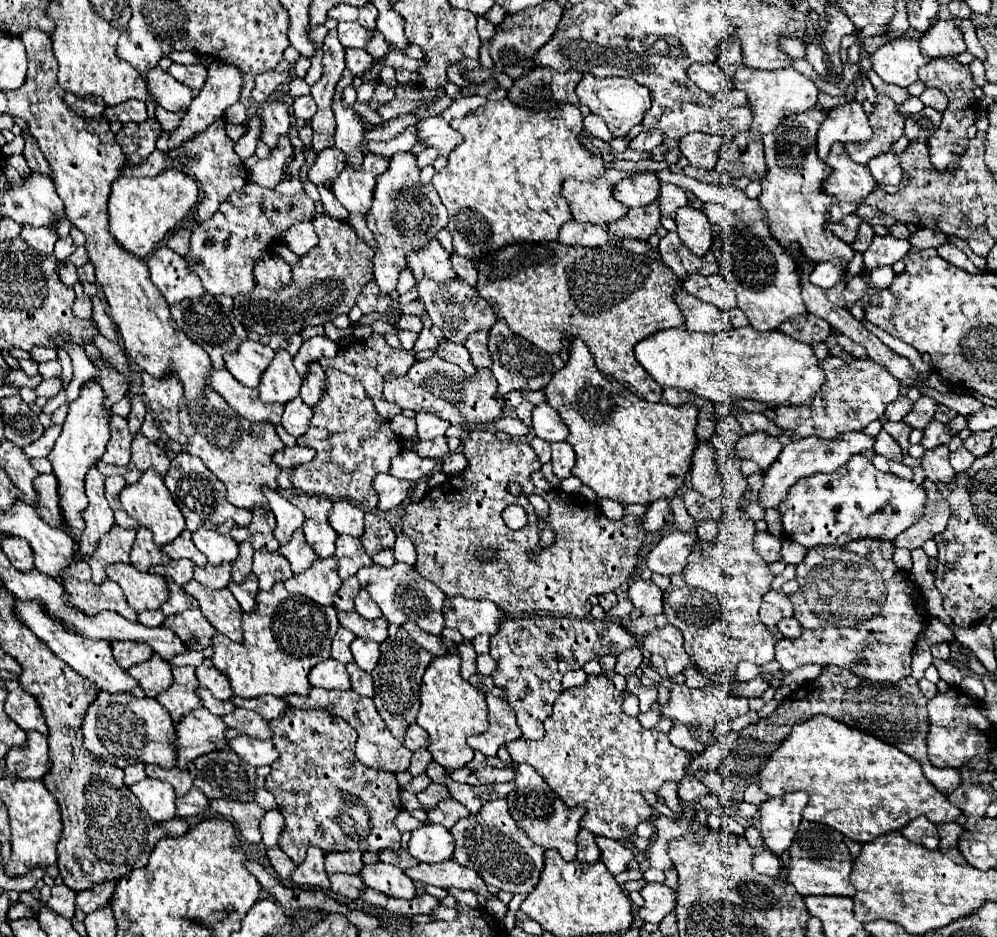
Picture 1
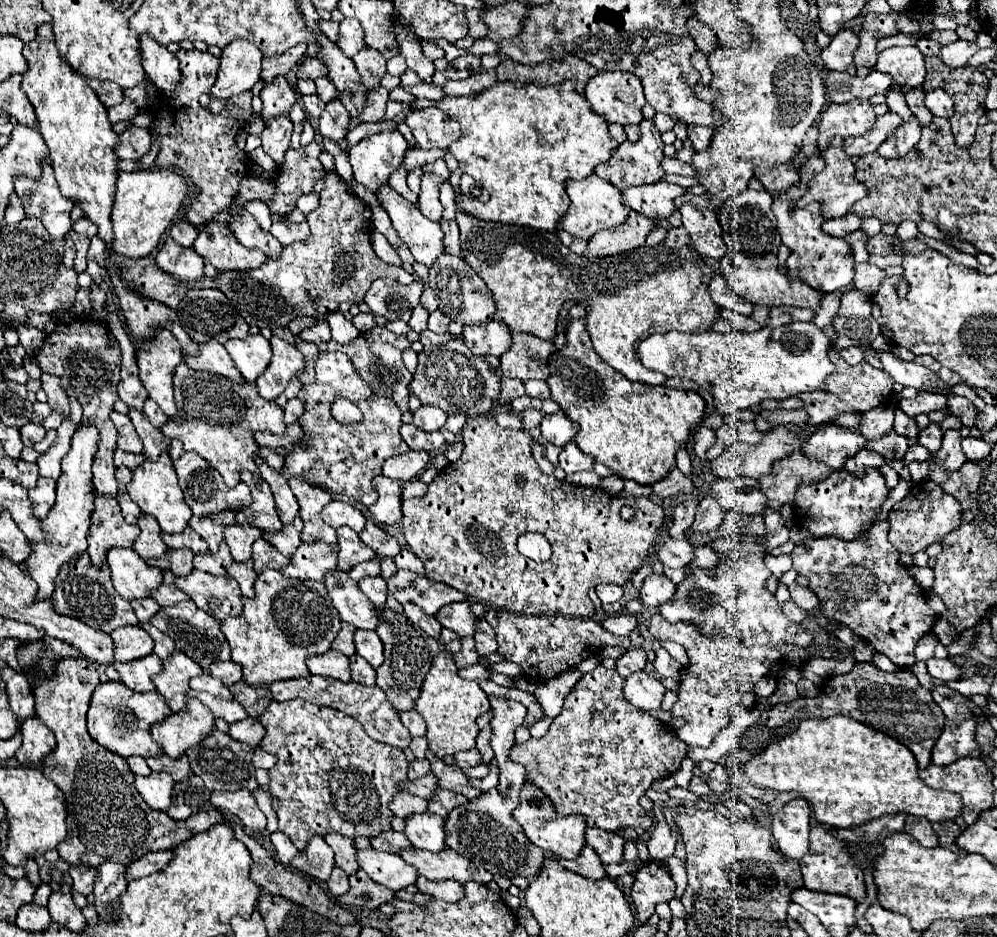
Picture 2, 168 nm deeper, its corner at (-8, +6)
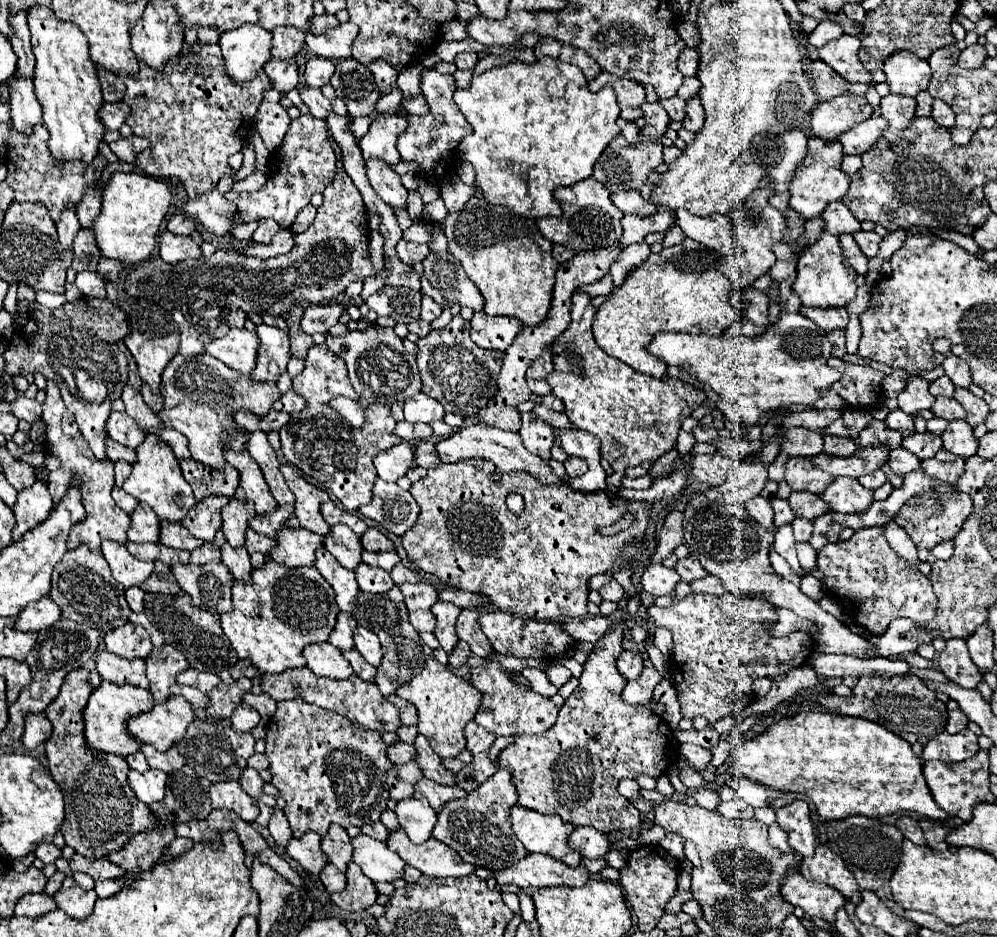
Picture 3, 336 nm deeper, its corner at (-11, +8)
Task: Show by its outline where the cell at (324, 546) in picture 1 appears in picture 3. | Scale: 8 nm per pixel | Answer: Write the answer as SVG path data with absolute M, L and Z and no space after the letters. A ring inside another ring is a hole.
M281 465L281 473L289 485L289 489L295 493L295 519L291 517L291 527L305 527L319 535L327 535L331 527L325 523L321 515L321 505L329 501L329 493L307 483L303 477L293 475L293 467Z

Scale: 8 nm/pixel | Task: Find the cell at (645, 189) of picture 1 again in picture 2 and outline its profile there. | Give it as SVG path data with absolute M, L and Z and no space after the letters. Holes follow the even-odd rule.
M642 121L639 124L639 128L642 129L642 135L636 143L630 143L630 141L624 141L620 143L612 157L606 161L606 163L600 163L594 173L606 181L610 181L614 187L618 187L620 191L632 187L632 185L648 185L648 183L656 183L664 177L664 169L660 167L662 163L662 149L664 149L664 141L660 139L660 131L656 129L654 121Z

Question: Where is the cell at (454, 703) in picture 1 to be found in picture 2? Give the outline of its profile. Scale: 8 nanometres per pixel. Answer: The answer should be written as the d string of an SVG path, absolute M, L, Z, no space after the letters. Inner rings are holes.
M442 651L434 661L432 667L422 683L420 697L414 701L414 709L424 717L426 721L426 737L428 737L428 749L434 751L436 757L454 755L458 751L468 751L474 747L478 725L476 717L486 713L490 709L486 693L480 689L476 681L466 681L458 675L458 669L454 667L454 659L450 653Z

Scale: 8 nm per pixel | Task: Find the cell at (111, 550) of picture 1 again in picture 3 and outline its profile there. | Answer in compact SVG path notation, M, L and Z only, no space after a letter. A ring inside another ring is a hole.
M47 379L47 399L43 403L43 421L47 421L49 429L47 429L47 441L45 441L45 453L47 453L47 467L49 467L49 481L47 487L51 491L53 503L57 503L57 499L61 499L61 495L65 493L69 481L71 481L71 473L75 473L81 493L83 493L83 505L87 509L87 519L85 523L79 523L73 529L73 535L69 537L69 549L75 549L77 545L89 545L91 551L97 551L101 547L101 541L109 539L109 541L117 541L117 543L127 543L127 529L131 527L131 517L121 511L113 497L111 497L111 489L113 489L113 463L111 461L97 461L93 451L89 449L89 443L85 441L85 437L81 435L81 431L77 429L75 423L75 415L65 407L57 385Z

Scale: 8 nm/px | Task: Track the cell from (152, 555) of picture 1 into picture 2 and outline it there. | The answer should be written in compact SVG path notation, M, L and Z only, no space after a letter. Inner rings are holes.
M142 513L138 517L138 527L140 527L140 535L134 541L132 549L142 557L142 559L150 559L150 557L162 557L168 547L164 545L162 537L160 537L160 527L158 521L146 513Z

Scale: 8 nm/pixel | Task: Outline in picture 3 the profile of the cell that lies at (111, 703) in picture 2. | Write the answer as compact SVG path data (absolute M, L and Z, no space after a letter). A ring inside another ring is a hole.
M103 681L99 687L93 689L87 707L83 711L83 719L85 719L85 739L87 745L91 749L99 749L105 753L115 753L115 755L131 755L141 751L141 741L135 739L133 735L129 735L127 721L131 717L137 717L145 711L151 711L151 707L155 705L153 693L149 693L147 689L137 689L133 685L113 685L111 681Z

